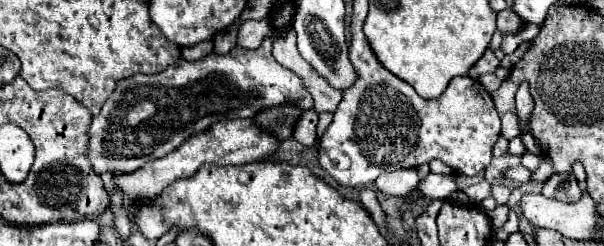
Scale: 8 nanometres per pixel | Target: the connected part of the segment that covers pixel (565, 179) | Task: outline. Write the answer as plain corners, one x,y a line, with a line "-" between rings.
554,173
542,187
542,193
546,197
564,201
564,203
576,203
582,195
578,181
572,173

